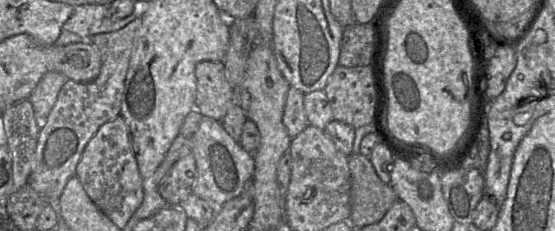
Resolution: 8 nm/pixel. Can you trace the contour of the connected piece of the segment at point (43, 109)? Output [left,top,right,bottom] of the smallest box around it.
[28,74,68,124]

